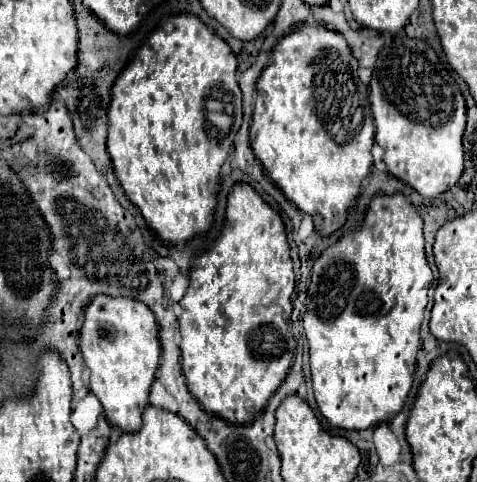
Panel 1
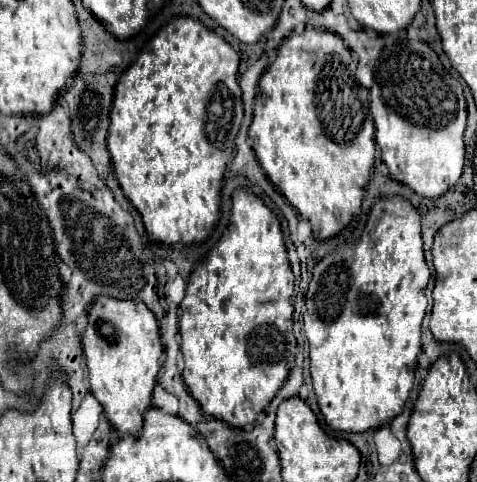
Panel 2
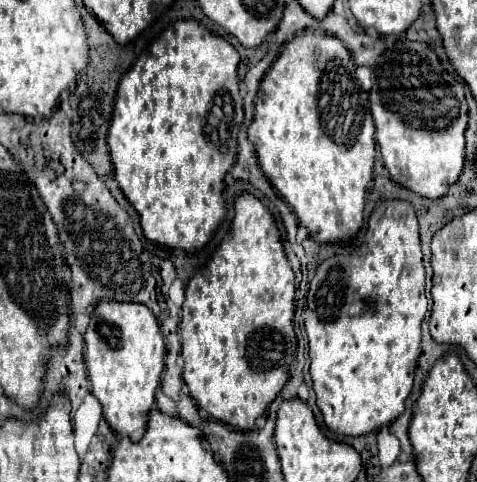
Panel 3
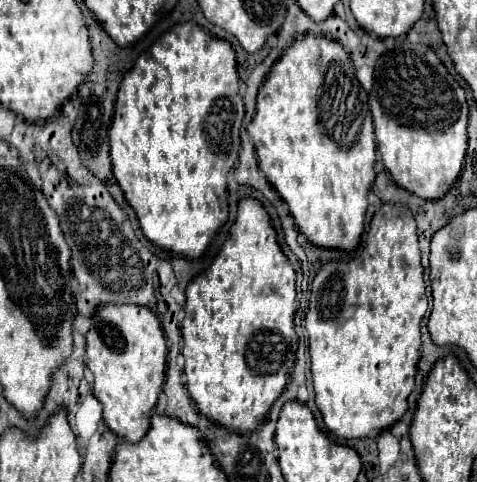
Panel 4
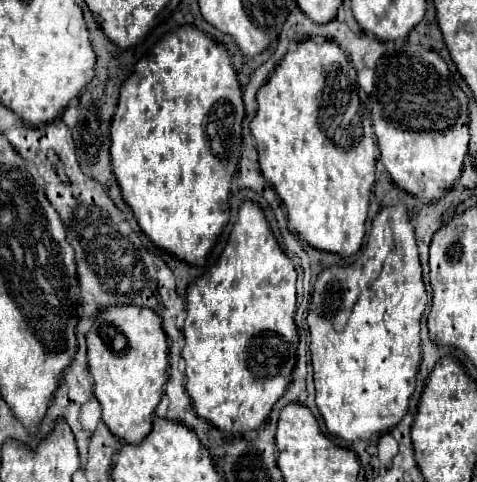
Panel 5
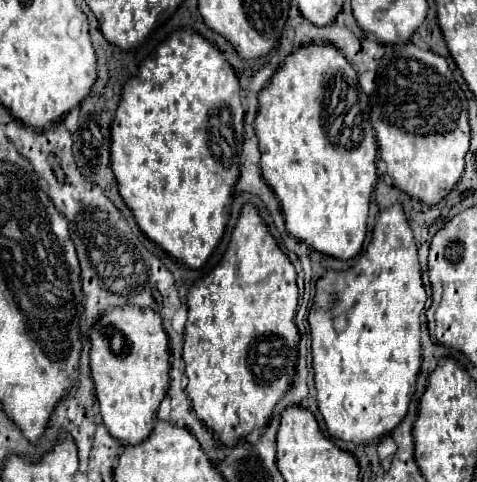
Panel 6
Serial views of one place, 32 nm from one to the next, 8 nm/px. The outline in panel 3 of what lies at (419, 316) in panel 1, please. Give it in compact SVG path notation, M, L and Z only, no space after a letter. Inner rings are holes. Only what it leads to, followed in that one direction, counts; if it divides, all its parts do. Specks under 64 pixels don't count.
M384 200L380 202L380 206L372 212L370 220L368 220L368 230L366 230L366 238L362 242L362 246L352 246L346 252L332 256L328 260L324 260L318 270L316 276L310 282L310 292L308 292L308 308L304 312L304 328L308 334L308 344L310 344L310 374L314 380L314 392L316 392L316 404L324 416L324 424L334 432L334 434L344 434L344 436L362 436L362 434L370 434L370 432L378 432L386 426L390 426L406 408L406 398L412 390L414 384L414 372L416 372L416 362L420 356L420 324L424 320L424 314L428 310L428 302L426 302L426 270L422 264L422 252L420 252L420 236L418 236L418 218L412 210L412 206L408 206L408 202L400 202L400 200Z

